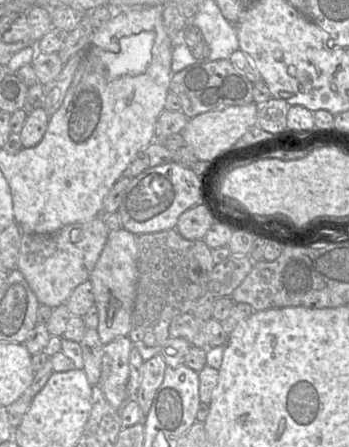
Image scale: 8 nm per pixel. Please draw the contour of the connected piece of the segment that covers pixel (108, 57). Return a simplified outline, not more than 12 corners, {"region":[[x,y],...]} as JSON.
{"region":[[156,34],[122,37],[101,60],[110,79],[143,74]]}

